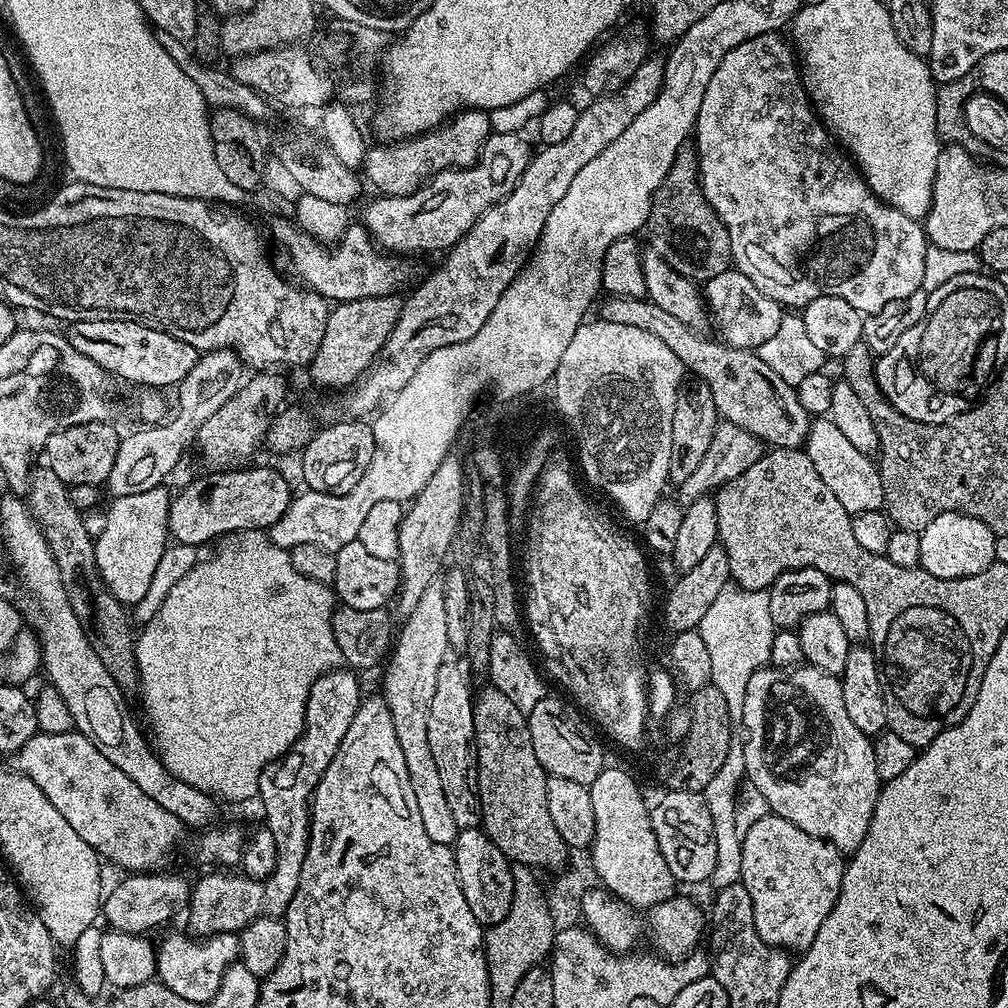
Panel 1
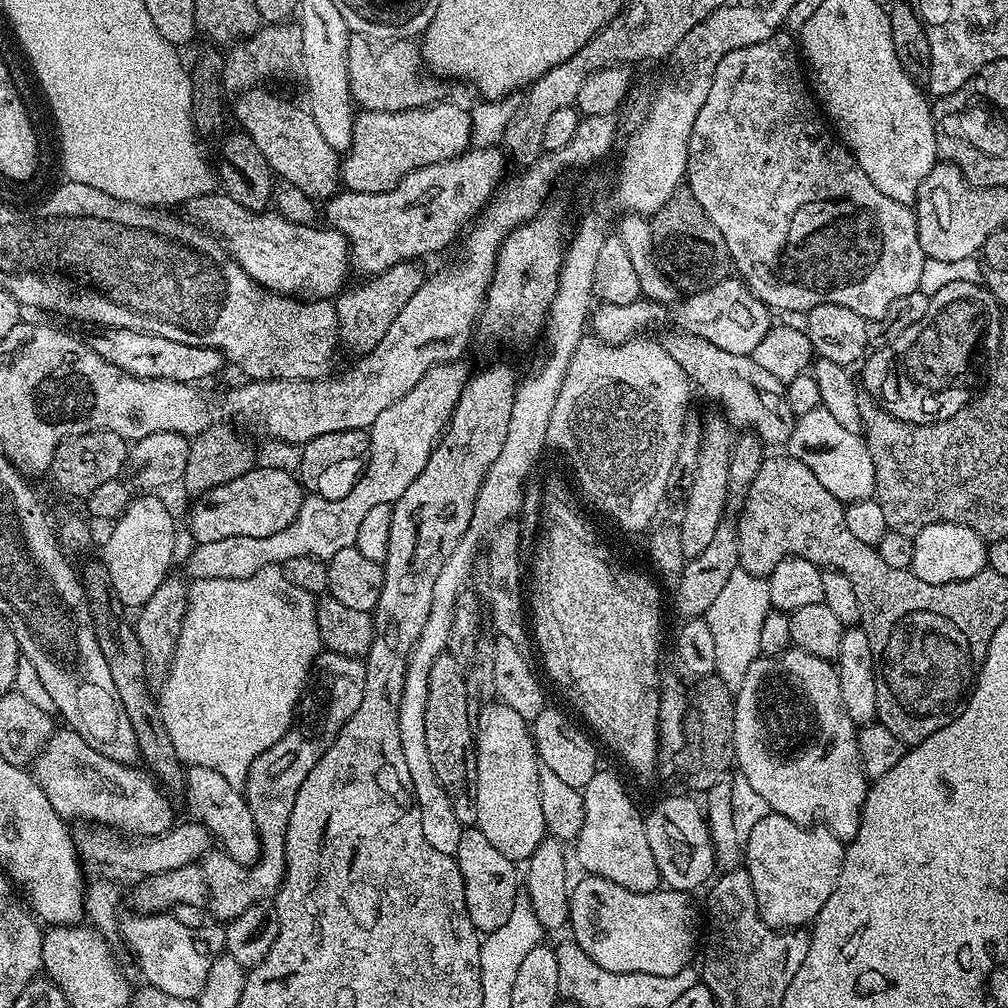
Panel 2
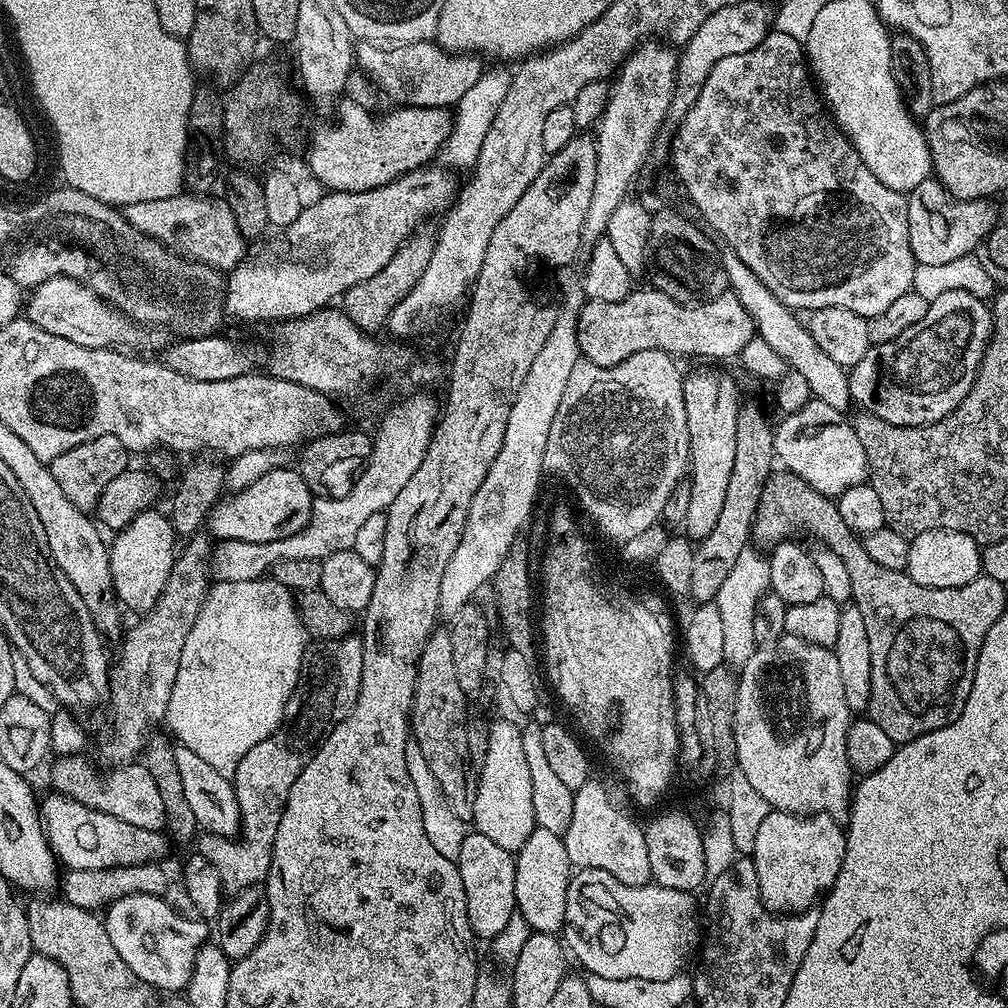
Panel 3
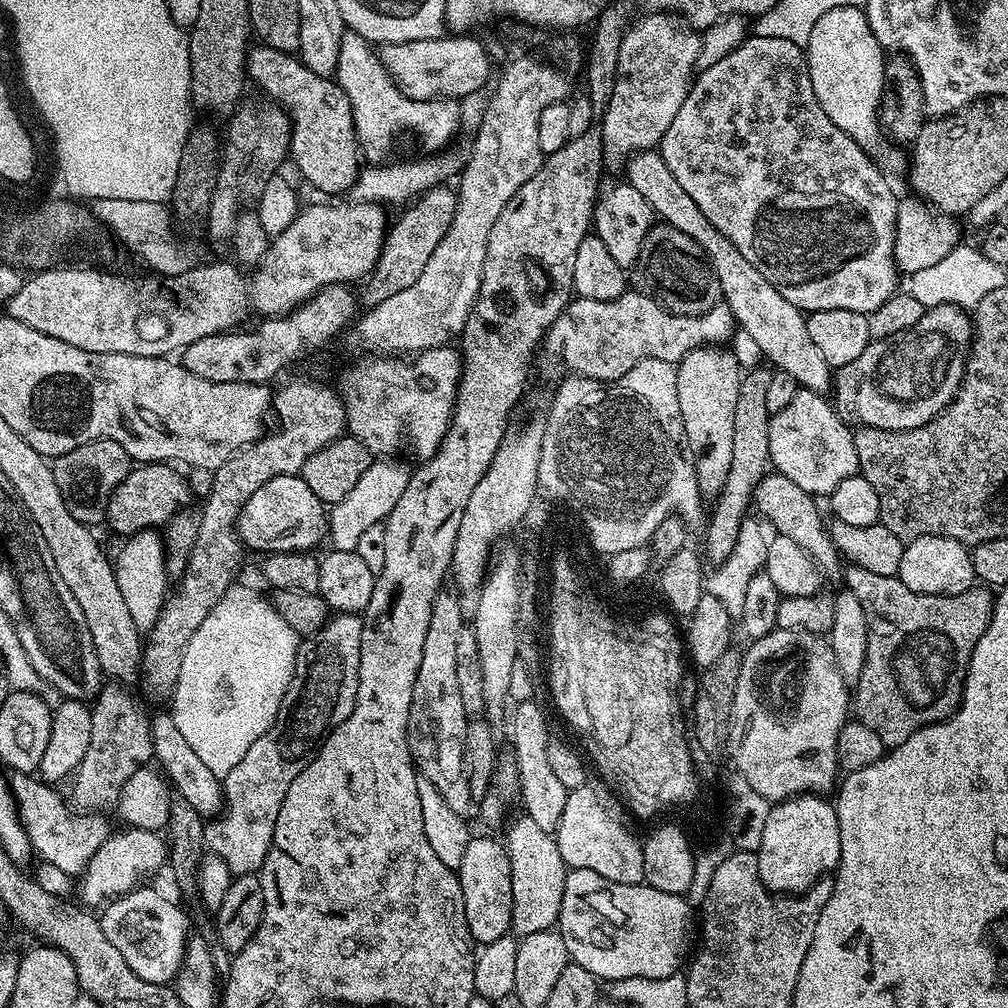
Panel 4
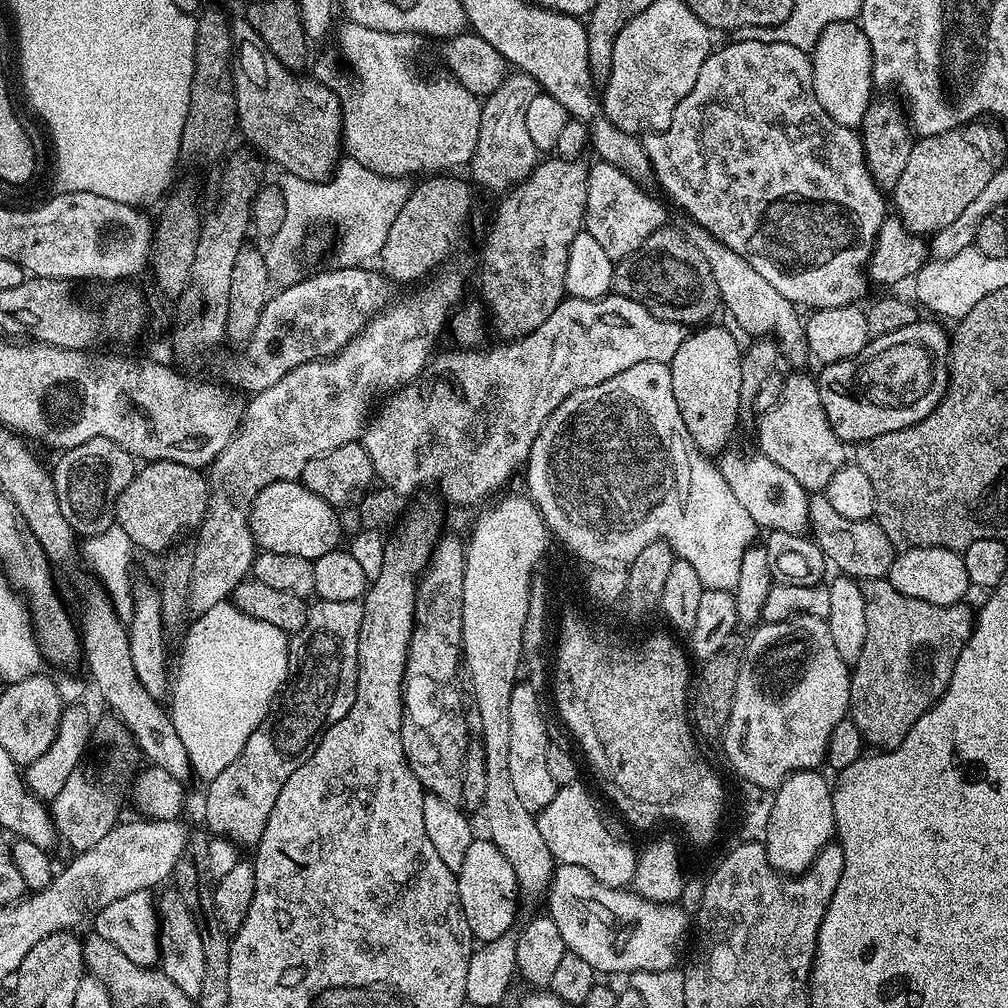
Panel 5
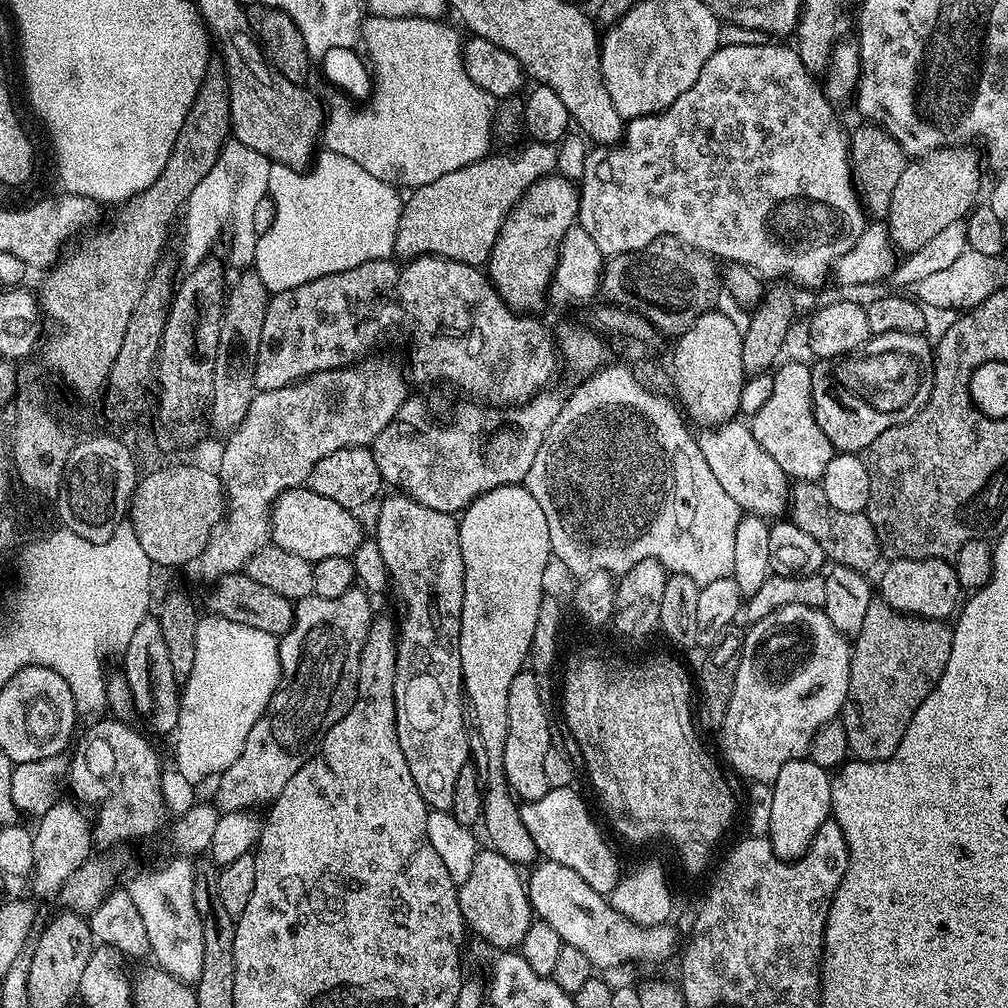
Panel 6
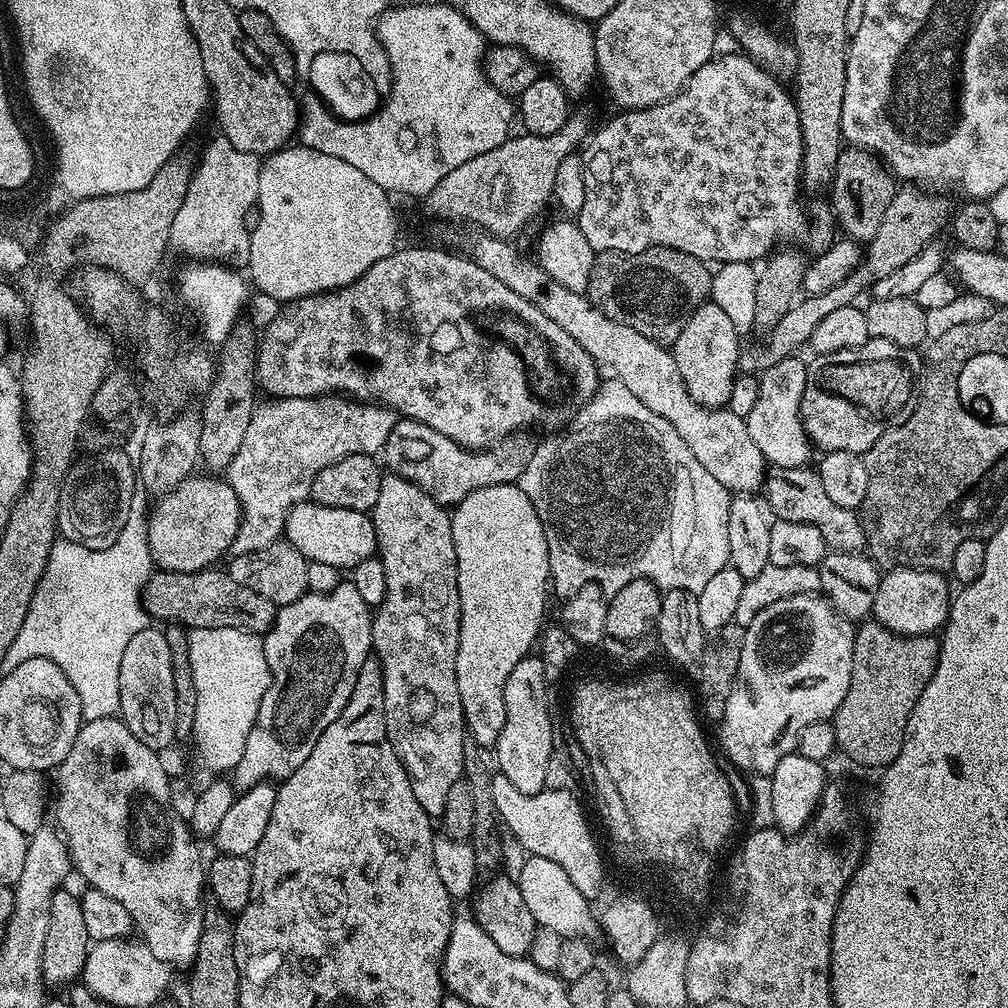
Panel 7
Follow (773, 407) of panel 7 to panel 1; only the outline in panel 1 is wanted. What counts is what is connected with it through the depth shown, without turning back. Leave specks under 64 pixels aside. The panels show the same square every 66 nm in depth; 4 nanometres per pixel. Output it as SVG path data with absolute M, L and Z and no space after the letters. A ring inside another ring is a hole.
M816 418L811 421L806 451L810 462L814 462L822 482L830 486L834 498L842 502L849 514L878 512L883 509L882 478L877 461L869 453L858 450L858 446L854 446L854 442L850 442L842 434L842 430L838 430L831 418Z

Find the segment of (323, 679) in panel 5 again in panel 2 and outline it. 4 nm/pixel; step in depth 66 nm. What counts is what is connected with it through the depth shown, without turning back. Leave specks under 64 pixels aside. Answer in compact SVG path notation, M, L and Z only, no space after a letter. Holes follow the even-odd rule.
M321 651L316 658L315 667L310 673L310 679L305 687L304 694L300 698L298 705L298 719L295 721L294 727L286 733L281 740L274 742L274 746L270 746L270 750L266 750L262 754L258 754L258 758L254 758L254 762L250 766L250 774L248 775L248 783L246 785L246 799L250 806L250 814L254 814L254 822L258 826L258 834L260 835L260 856L252 864L239 864L230 858L228 853L223 850L213 850L204 855L202 867L204 869L204 877L206 878L206 886L208 887L208 903L207 911L212 911L212 916L221 922L227 922L238 918L238 914L242 914L252 904L263 904L271 901L276 893L280 891L280 883L284 880L284 839L286 838L286 826L290 822L290 810L294 810L294 798L298 794L298 790L302 786L302 782L306 782L306 774L310 774L310 770L314 770L314 766L322 758L322 754L334 742L334 738L338 734L338 730L342 730L342 726L350 718L350 714L354 714L354 710L358 710L358 705L362 703L362 690L366 686L366 666L363 659L358 656L347 656L338 652Z

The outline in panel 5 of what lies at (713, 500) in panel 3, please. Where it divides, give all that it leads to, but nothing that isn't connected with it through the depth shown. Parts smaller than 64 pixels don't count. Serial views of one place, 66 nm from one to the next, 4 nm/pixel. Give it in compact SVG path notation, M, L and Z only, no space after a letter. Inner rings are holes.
M712 322L707 326L689 331L670 362L674 399L678 402L682 422L686 422L686 430L692 441L709 458L723 453L731 445L728 443L732 440L736 419L741 419L742 416L740 410L741 355L742 349L737 342L734 342L730 330L719 323Z

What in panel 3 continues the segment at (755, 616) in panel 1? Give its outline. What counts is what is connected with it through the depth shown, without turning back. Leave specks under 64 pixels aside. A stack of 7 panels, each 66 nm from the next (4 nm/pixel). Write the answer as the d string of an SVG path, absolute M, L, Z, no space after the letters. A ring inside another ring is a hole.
M746 550L738 554L734 570L726 574L726 582L718 590L716 600L722 614L722 650L725 661L732 666L743 666L756 651L758 645L754 638L754 610L760 597L770 588L770 566L765 553Z

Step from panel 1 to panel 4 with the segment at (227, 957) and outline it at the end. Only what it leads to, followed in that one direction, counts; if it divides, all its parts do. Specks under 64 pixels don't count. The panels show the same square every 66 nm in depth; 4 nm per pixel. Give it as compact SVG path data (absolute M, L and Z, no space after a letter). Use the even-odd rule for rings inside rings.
M137 886L125 896L118 896L115 900L103 905L98 919L102 930L106 930L106 938L110 938L111 944L126 958L126 966L151 984L171 985L175 981L178 970L182 966L184 946L188 943L190 929L188 929L188 916L176 904L171 904L160 892L155 892L148 886Z

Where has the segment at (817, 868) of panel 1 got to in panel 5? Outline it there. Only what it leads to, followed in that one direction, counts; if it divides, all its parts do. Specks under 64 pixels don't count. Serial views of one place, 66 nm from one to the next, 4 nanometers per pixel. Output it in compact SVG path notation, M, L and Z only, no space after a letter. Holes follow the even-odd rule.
M805 770L790 774L780 787L775 789L773 810L763 841L770 866L786 876L798 876L812 867L820 857L820 851L833 843L836 835L834 806L832 805L833 785L820 770Z

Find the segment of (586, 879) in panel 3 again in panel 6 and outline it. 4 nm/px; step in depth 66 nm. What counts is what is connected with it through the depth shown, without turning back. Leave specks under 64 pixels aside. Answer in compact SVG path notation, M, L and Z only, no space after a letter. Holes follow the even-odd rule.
M541 859L532 870L532 873L527 873L526 883L533 913L550 926L554 926L554 930L558 930L560 939L565 944L578 946L578 950L582 950L582 954L586 954L586 958L590 958L590 962L597 969L616 968L619 964L630 963L631 960L664 960L671 954L672 947L676 944L676 938L678 939L675 927L669 926L667 923L644 927L628 920L622 913L612 908L605 893L586 886L586 882L582 882L579 874L574 874L574 870L570 870L570 866L562 866L562 862Z

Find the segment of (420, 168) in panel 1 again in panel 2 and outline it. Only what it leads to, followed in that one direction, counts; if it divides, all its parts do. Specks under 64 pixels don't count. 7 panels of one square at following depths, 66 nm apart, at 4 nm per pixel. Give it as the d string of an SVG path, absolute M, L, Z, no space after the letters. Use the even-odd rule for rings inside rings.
M449 102L401 112L361 111L354 122L352 145L343 153L340 180L350 192L385 192L406 174L434 162L446 162L469 151L472 141L472 113Z

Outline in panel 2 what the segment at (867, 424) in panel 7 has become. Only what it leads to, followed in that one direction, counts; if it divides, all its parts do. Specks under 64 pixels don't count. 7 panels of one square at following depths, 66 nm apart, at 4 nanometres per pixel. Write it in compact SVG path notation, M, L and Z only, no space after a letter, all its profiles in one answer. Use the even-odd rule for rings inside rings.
M954 280L932 294L930 310L926 310L924 317L910 325L887 346L880 346L876 353L873 351L863 361L863 391L899 420L915 424L943 424L951 421L952 416L958 414L958 410L962 410L973 399L977 391L976 375L979 374L980 367L987 362L988 355L990 360L1002 344L1000 304L996 301L995 294L983 286L980 282Z

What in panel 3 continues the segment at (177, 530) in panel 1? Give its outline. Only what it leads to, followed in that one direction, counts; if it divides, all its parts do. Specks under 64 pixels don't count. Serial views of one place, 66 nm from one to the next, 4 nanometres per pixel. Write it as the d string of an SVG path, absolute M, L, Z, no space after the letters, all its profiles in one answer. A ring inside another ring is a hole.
M295 467L272 468L256 482L250 482L250 486L241 492L233 493L230 499L226 498L214 506L208 513L206 528L213 537L216 535L217 541L274 542L290 538L290 534L296 534L308 525L312 517L313 499L312 492Z

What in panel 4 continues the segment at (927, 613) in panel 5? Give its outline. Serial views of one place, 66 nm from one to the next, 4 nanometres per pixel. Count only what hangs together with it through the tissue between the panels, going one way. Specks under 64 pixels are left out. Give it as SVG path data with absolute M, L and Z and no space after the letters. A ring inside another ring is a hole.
M855 566L843 569L842 580L848 583L845 584L847 591L858 597L858 603L866 613L868 627L866 662L854 686L854 716L870 726L870 730L882 738L885 749L891 750L906 742L912 732L946 720L956 711L964 692L964 679L974 646L978 646L978 638L986 634L986 626L992 617L994 596L984 586L973 586L953 596L918 594L903 584L899 575L874 574L871 570Z

